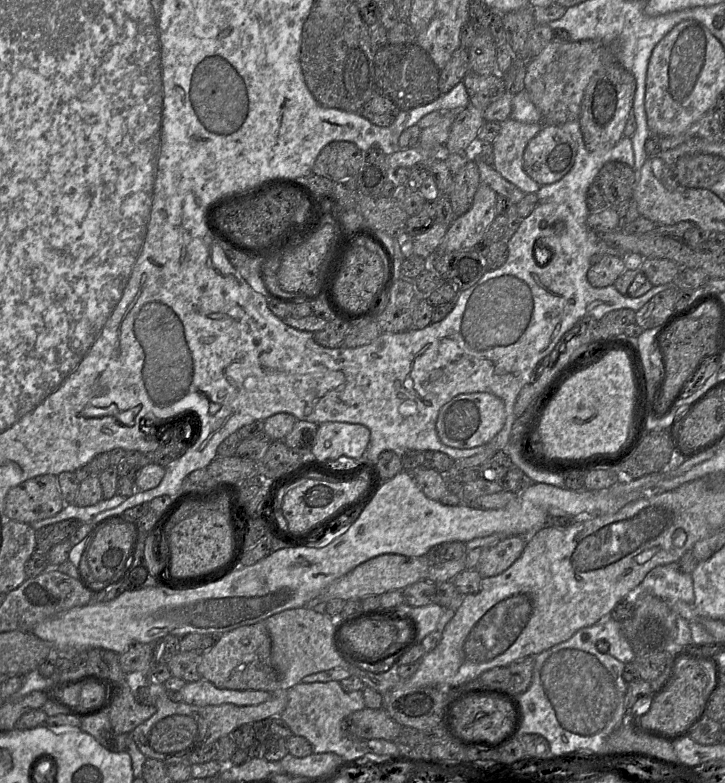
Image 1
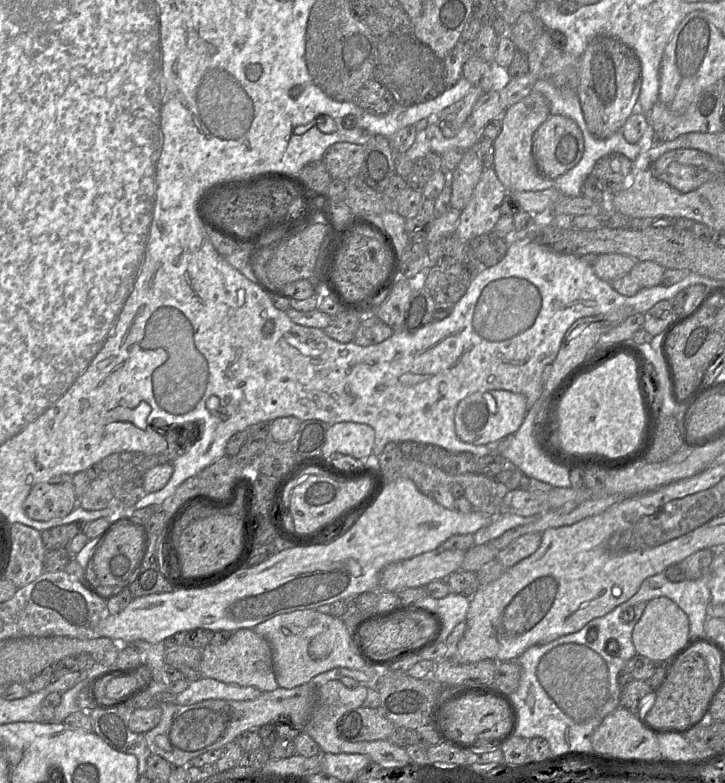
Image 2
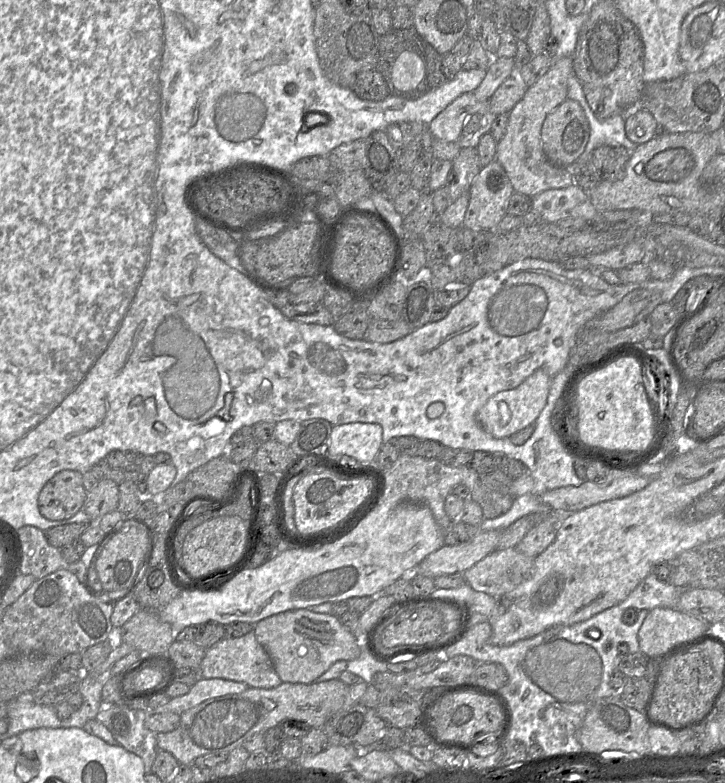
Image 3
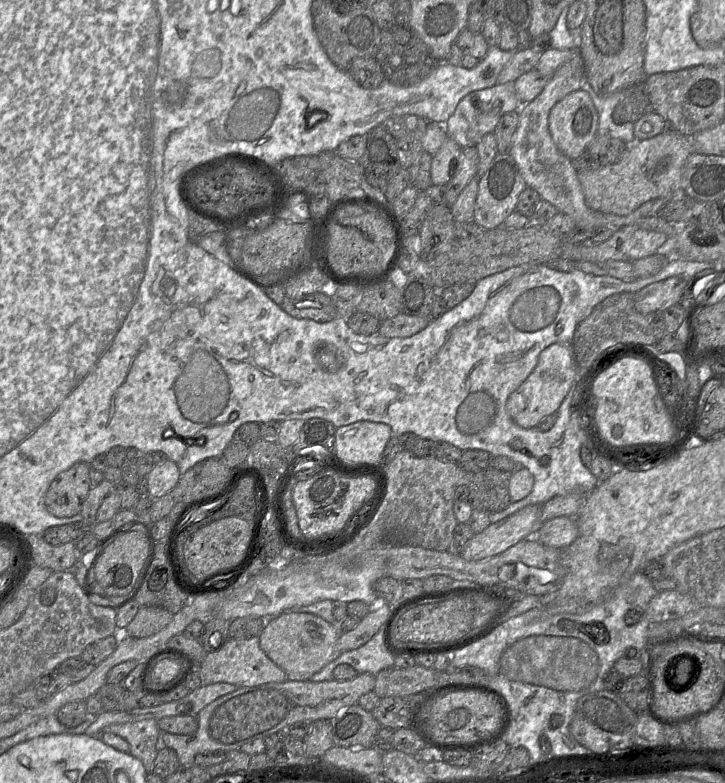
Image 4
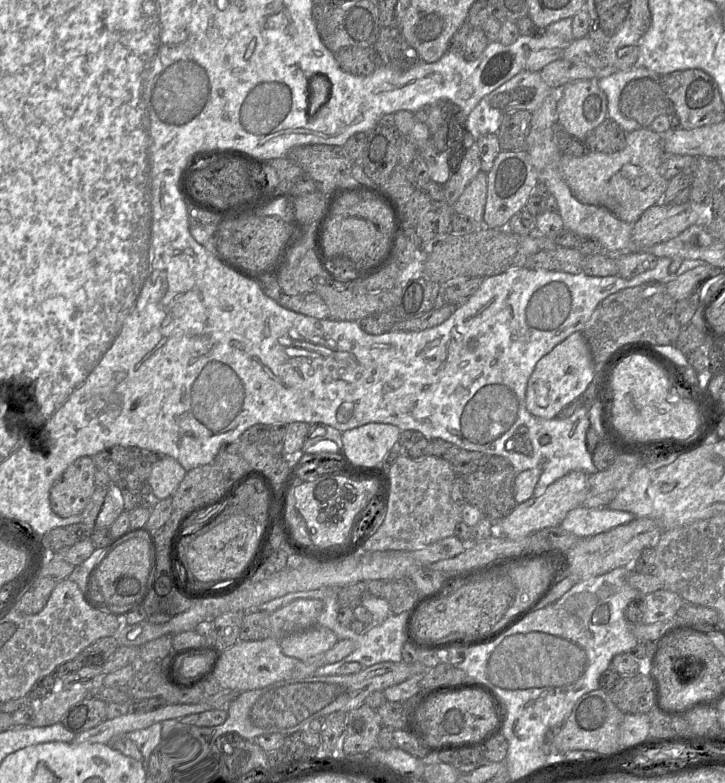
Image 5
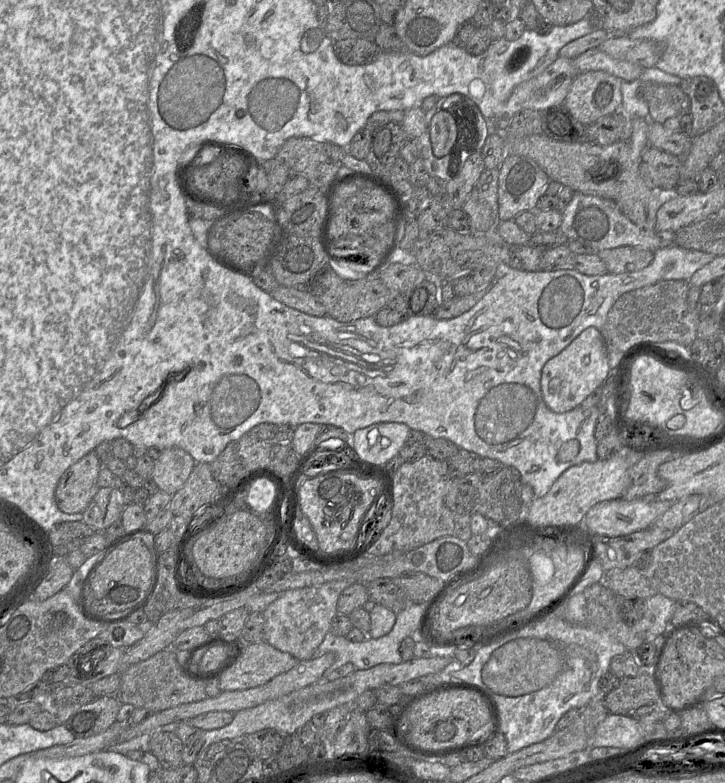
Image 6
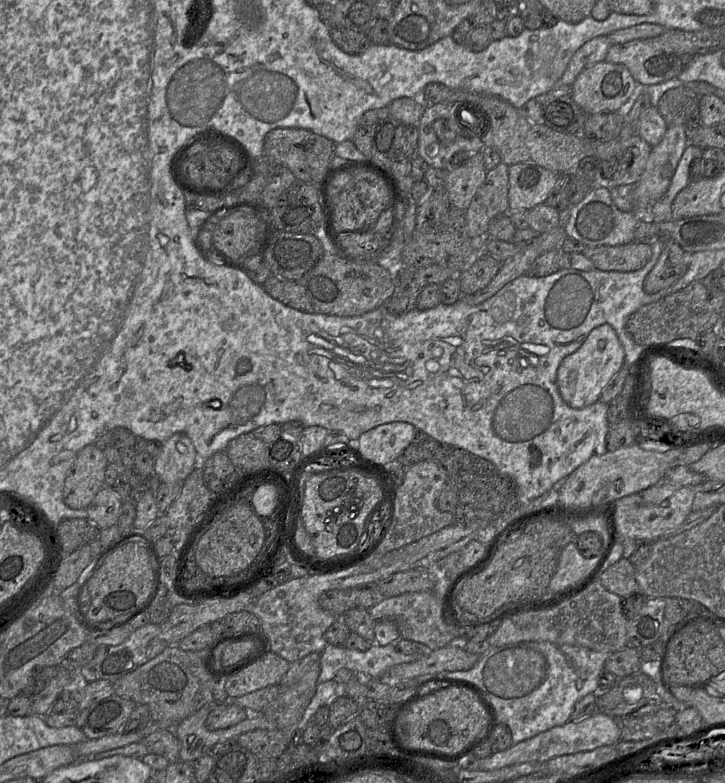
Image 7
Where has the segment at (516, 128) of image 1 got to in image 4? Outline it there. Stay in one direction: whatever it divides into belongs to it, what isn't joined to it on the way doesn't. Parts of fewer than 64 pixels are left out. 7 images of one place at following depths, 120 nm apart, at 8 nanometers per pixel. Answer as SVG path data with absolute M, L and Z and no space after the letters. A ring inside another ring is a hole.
M577 48L572 51L572 58L552 74L542 92L519 109L519 124L512 137L509 155L516 161L527 187L535 190L543 201L552 204L558 213L572 218L576 227L585 230L608 228L602 224L603 213L586 205L578 173L571 160L557 148L548 128L552 107L568 94L581 89L586 81L583 59Z

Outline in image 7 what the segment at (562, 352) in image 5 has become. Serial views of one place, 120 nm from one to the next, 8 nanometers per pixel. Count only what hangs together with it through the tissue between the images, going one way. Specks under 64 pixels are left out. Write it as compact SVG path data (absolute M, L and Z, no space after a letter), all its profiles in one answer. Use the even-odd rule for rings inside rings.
M609 324L595 327L583 344L562 360L557 370L556 382L562 399L575 409L594 404L624 362L625 351L614 328Z

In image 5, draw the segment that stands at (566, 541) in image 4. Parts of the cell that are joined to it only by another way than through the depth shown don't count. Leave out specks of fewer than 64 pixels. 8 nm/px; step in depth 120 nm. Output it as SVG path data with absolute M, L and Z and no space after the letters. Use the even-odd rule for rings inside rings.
M579 506L568 512L560 527L578 537L589 537L627 524L635 518L630 512L613 510L609 507Z

